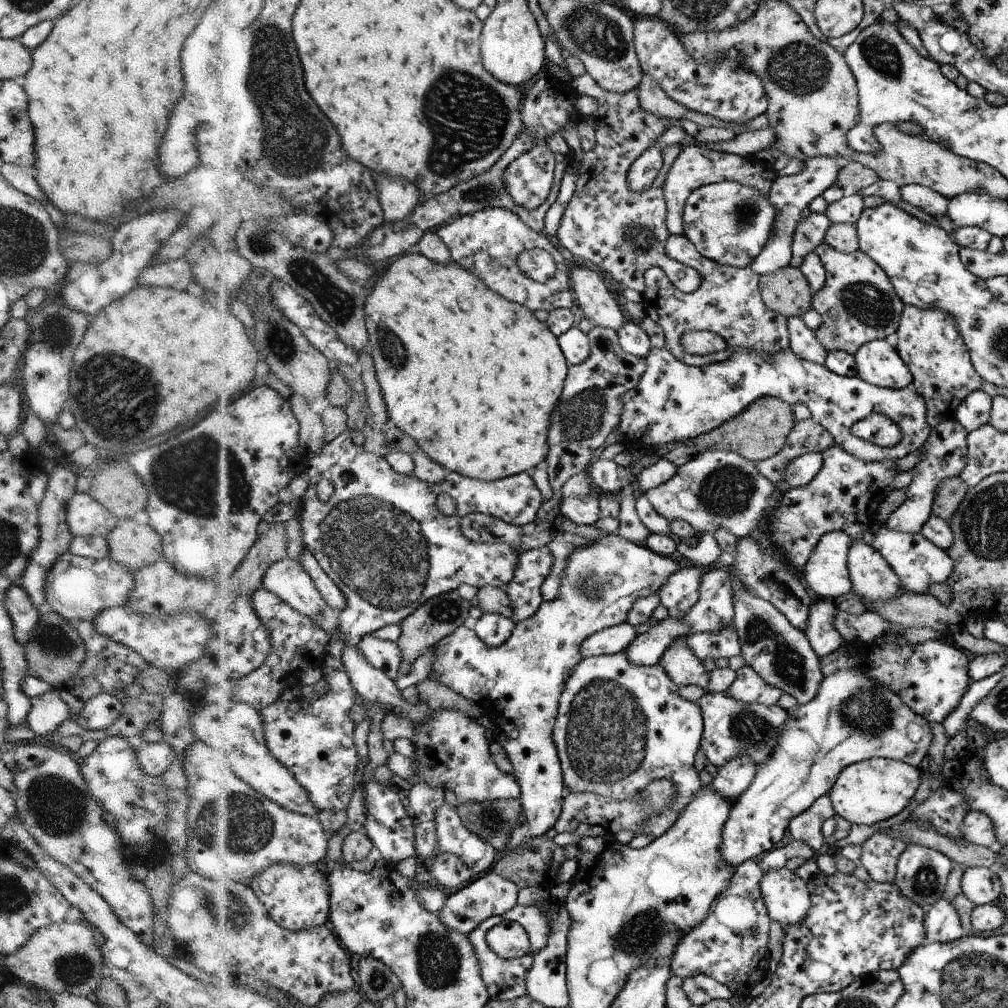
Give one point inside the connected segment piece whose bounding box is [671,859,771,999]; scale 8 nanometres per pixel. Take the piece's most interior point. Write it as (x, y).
(730, 946)

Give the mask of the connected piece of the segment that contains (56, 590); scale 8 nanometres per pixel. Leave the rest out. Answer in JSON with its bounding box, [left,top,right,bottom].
[46,551,135,621]

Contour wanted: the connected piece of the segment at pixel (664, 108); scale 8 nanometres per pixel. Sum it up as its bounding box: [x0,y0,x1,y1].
[637,74,723,128]

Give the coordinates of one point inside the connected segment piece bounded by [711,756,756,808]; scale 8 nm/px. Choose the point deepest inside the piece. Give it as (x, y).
(732, 780)

